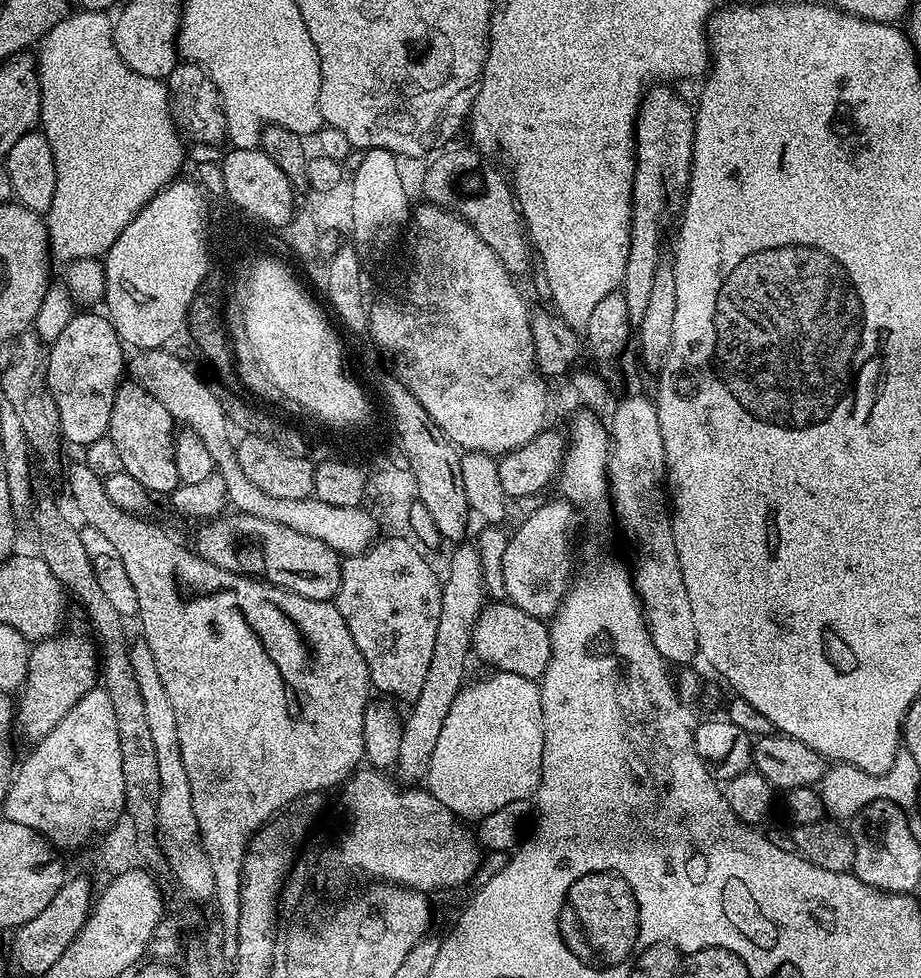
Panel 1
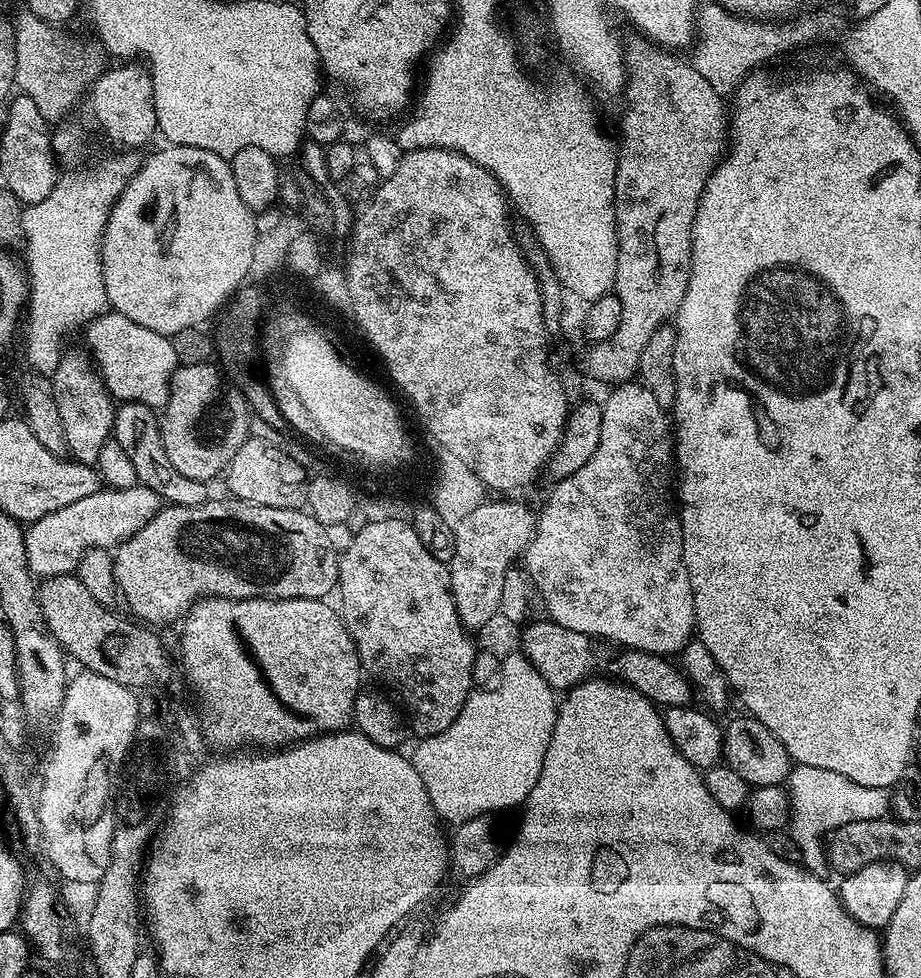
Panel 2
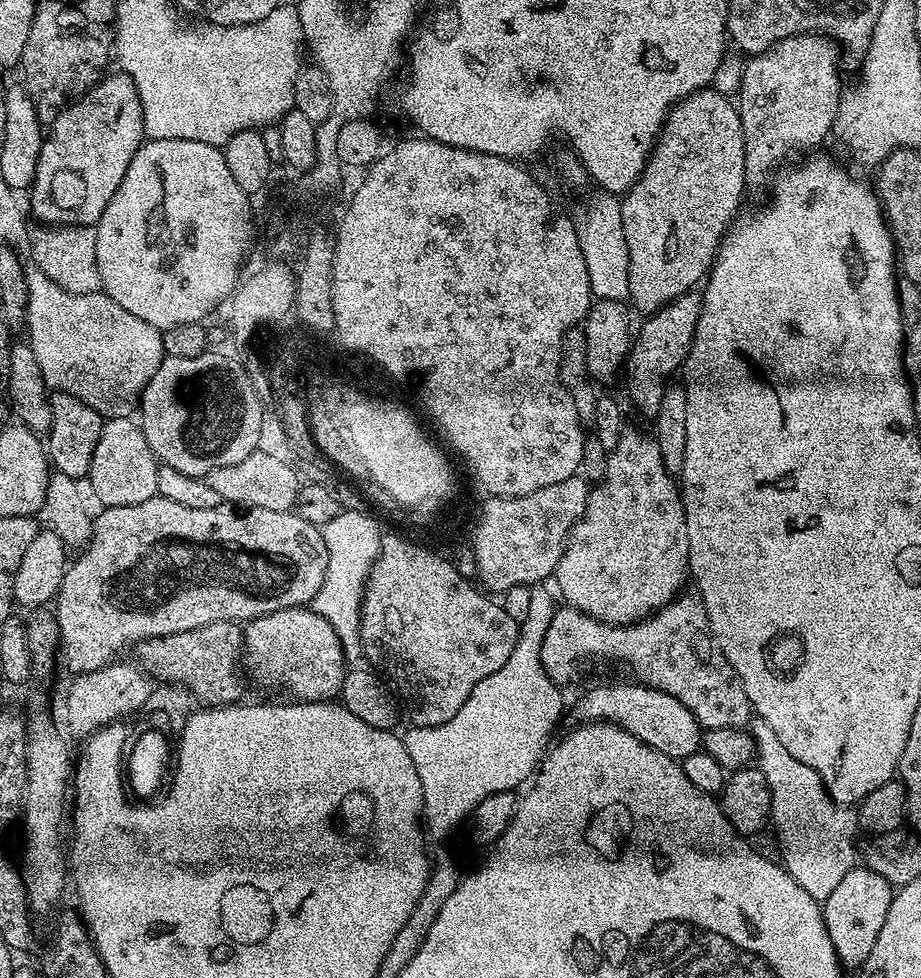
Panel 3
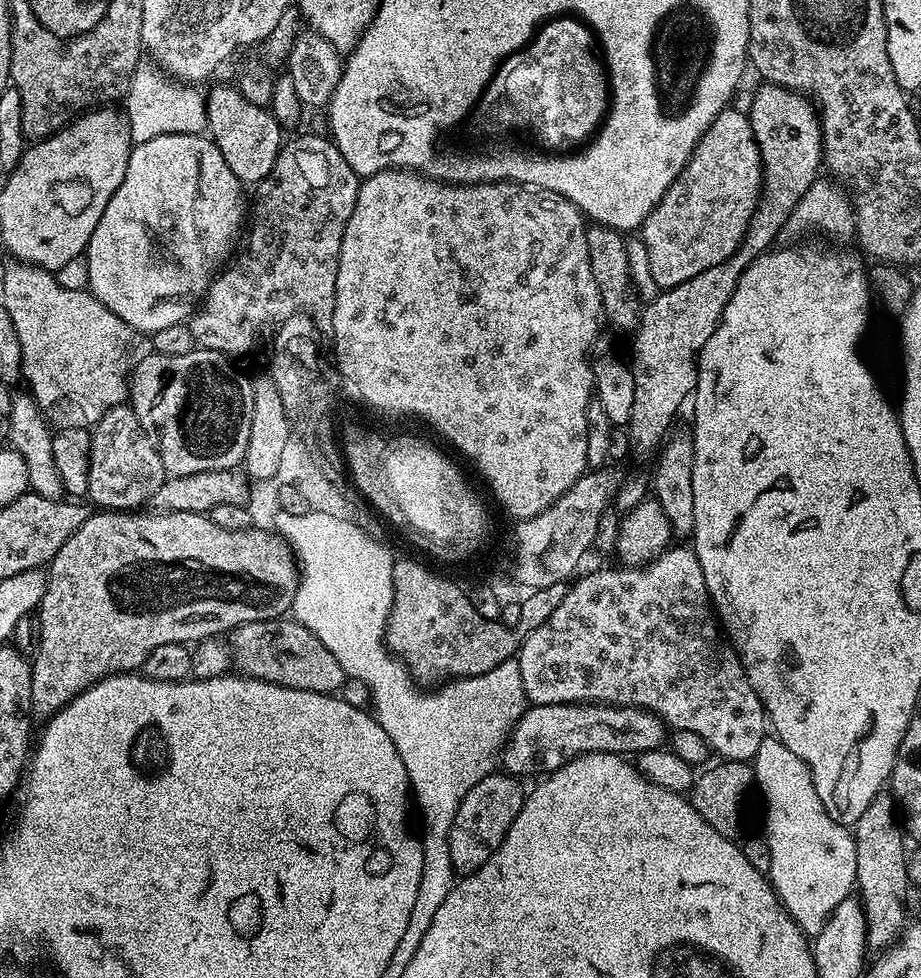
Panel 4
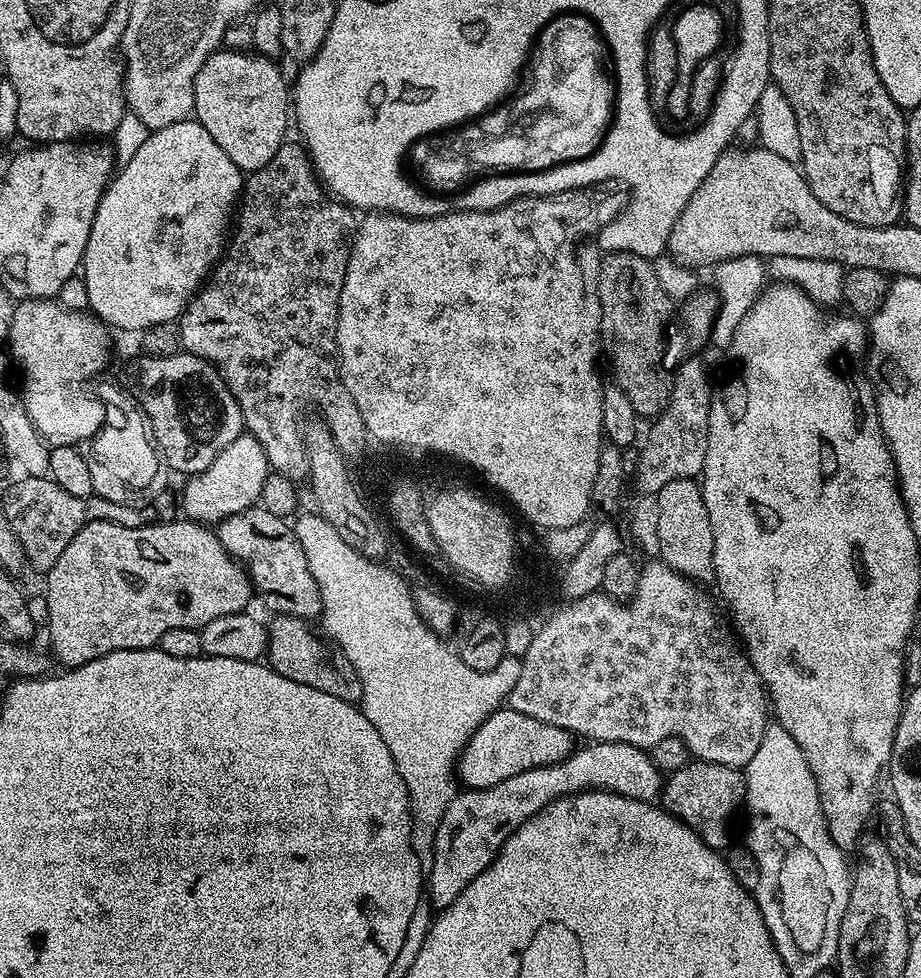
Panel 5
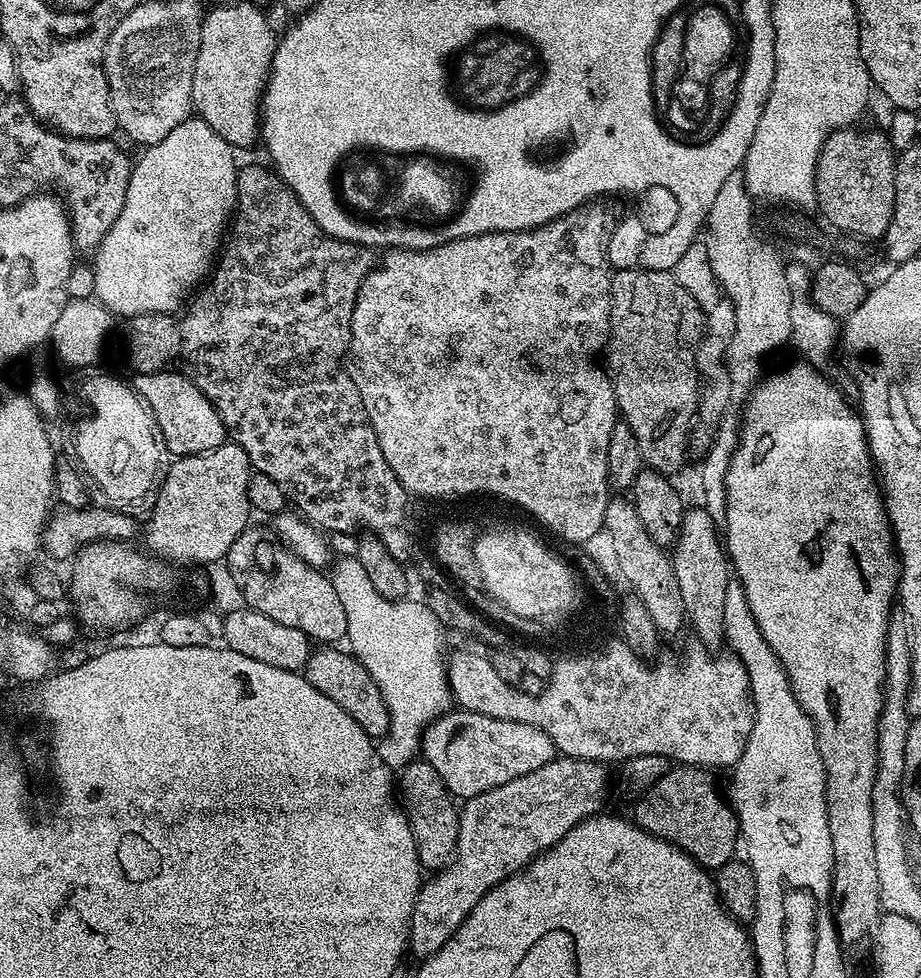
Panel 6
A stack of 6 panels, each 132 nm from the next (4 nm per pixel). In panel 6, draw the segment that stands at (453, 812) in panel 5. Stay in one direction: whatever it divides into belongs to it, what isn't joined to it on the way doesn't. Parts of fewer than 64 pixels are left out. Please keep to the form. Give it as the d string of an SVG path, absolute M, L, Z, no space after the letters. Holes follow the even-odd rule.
M560 756L546 762L530 774L506 782L495 790L486 790L486 794L467 797L459 809L457 842L452 858L439 872L429 875L421 883L420 893L414 902L412 921L408 927L408 948L419 958L433 956L466 922L470 910L482 902L484 895L494 886L501 884L516 872L528 867L536 857L541 856L547 848L553 848L566 833L578 822L601 811L600 803L608 792L608 772L599 760L579 760L573 756Z

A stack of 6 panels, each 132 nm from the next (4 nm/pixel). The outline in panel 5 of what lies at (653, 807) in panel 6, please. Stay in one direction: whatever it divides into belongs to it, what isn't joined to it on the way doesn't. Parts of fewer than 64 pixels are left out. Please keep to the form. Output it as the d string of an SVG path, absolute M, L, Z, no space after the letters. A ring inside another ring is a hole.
M693 759L686 766L682 766L682 770L671 773L665 779L662 804L671 816L677 816L685 826L692 828L712 848L717 850L727 849L733 843L732 823L736 820L736 811L739 808L741 811L744 804L744 772L738 768Z

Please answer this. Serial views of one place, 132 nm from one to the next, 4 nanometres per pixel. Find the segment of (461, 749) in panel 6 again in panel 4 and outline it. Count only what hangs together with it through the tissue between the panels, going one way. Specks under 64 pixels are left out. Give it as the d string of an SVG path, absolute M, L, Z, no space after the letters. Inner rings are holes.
M532 704L516 721L510 739L502 749L502 768L505 773L517 778L525 778L524 776L540 778L549 772L557 772L559 768L566 766L566 762L586 752L639 754L661 747L665 740L664 721L644 708L621 708L618 704Z

